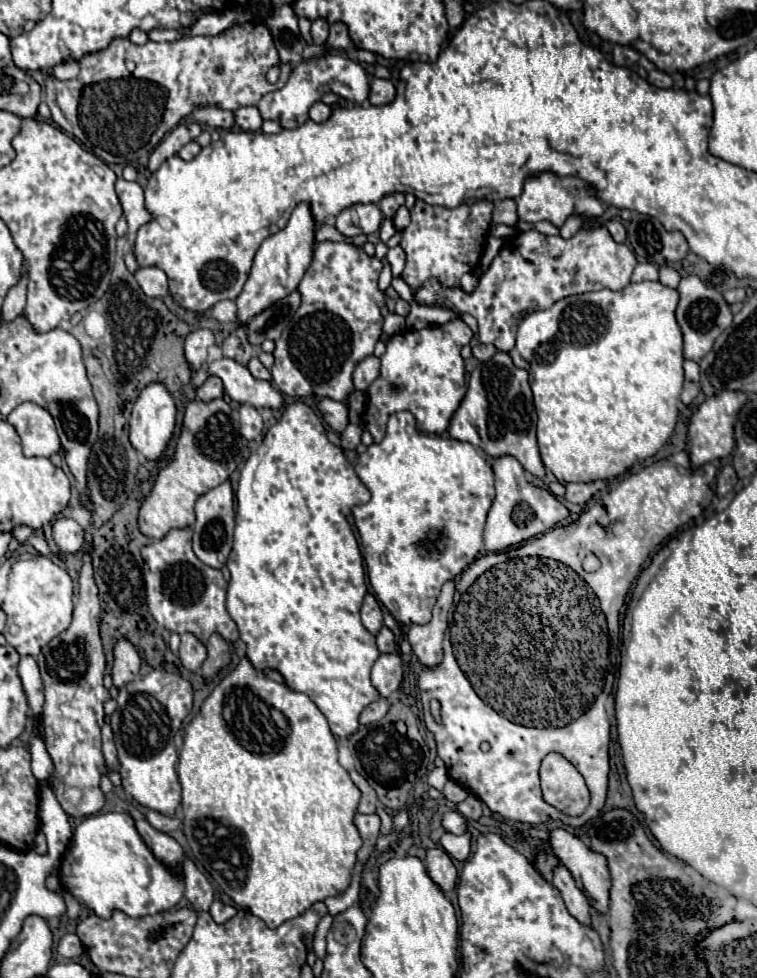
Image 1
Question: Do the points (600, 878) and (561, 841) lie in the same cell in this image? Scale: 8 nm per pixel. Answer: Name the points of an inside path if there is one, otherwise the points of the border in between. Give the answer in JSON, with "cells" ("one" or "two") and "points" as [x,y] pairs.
{"cells":"one","points":[[595,878],[576,850]]}

